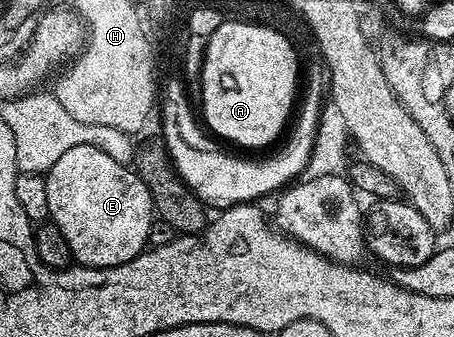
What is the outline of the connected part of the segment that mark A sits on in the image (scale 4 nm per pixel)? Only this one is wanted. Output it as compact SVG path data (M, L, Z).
M260 23L221 25L209 37L203 54L202 122L221 138L243 147L263 147L284 134L297 103L295 80L301 77L301 59L296 48L274 26L262 27Z

